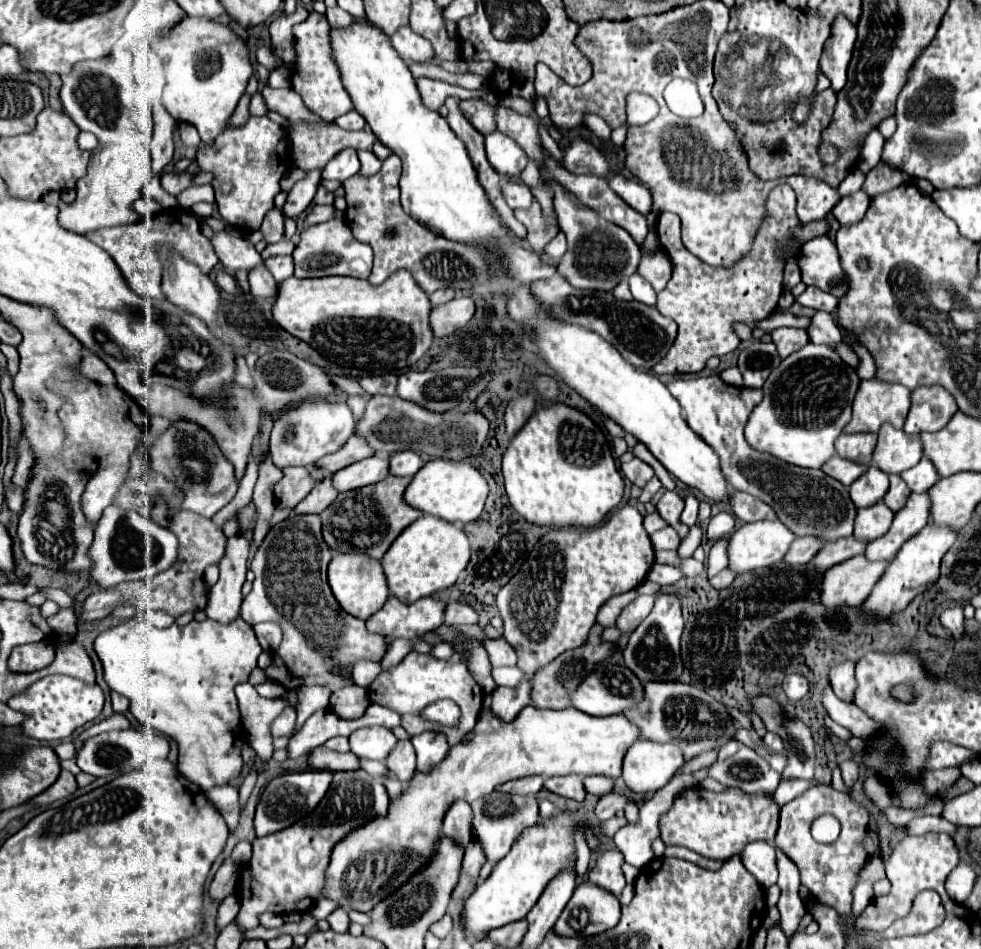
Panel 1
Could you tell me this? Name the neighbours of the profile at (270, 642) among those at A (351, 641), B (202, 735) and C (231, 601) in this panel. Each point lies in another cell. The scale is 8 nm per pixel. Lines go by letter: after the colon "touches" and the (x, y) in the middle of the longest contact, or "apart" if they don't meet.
A: touches (281, 630)
B: touches (257, 639)
C: apart

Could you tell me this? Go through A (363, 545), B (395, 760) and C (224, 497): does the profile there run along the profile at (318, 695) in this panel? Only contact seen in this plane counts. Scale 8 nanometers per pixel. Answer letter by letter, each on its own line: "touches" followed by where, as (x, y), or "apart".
A: apart
B: apart
C: apart

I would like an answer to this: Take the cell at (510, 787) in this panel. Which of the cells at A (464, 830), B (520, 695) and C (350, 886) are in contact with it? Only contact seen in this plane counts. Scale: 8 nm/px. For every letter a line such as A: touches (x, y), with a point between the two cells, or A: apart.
A: apart
B: apart
C: touches (520, 777)

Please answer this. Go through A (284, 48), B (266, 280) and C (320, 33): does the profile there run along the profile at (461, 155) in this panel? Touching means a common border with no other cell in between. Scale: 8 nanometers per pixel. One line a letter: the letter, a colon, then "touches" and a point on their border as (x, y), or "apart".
A: apart
B: apart
C: touches (339, 70)

